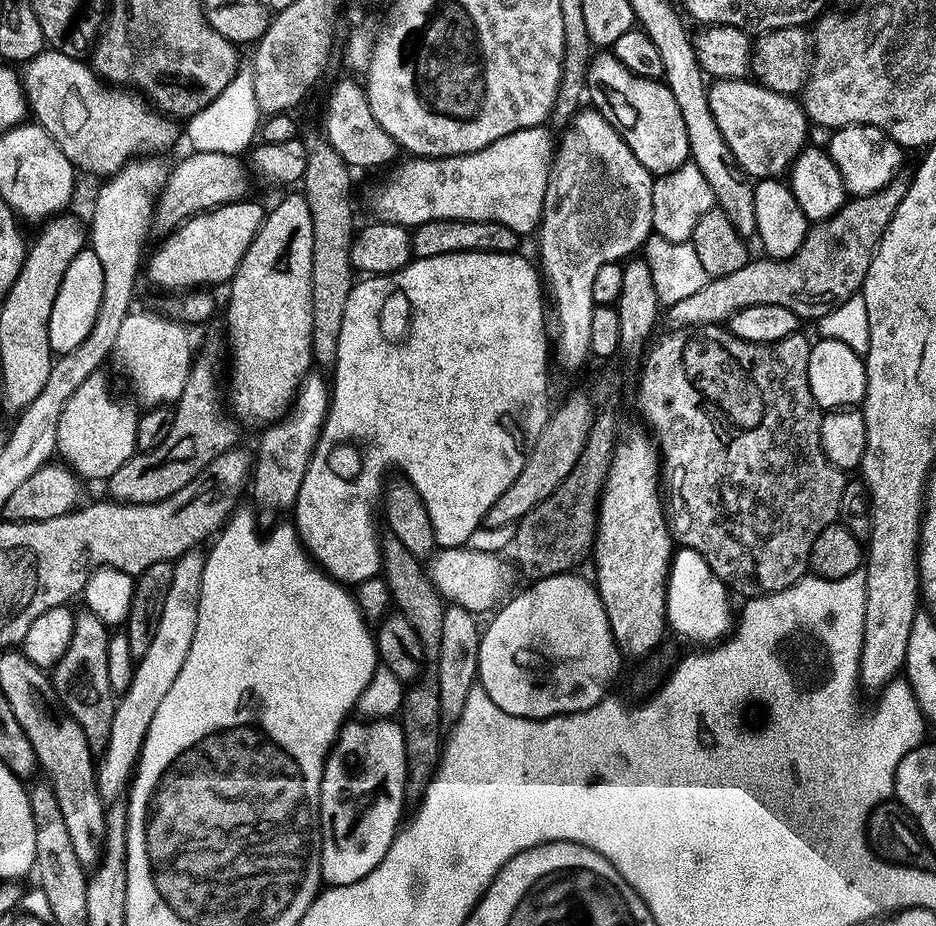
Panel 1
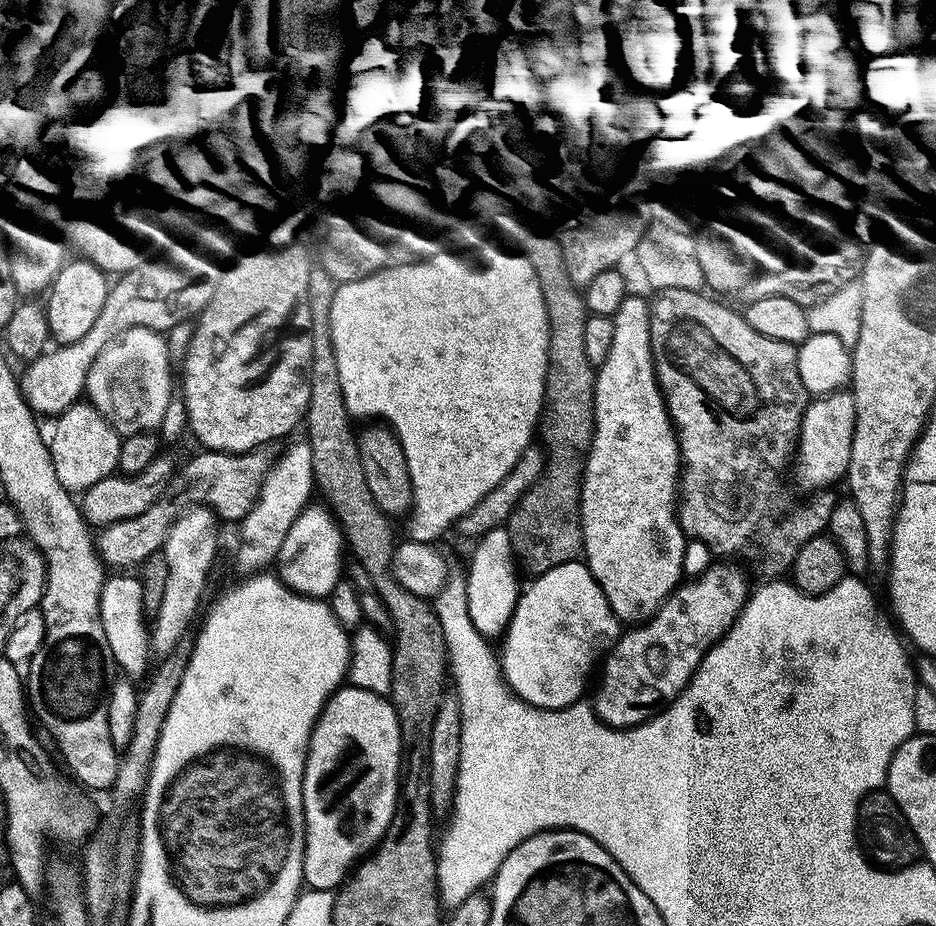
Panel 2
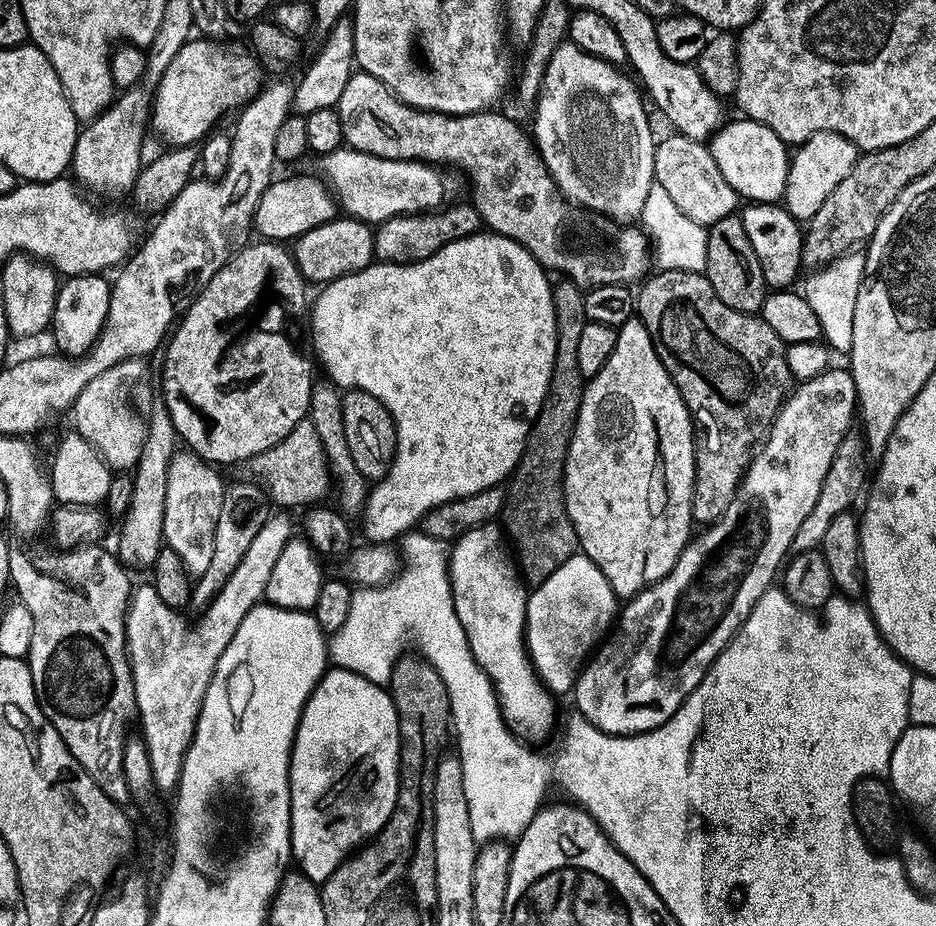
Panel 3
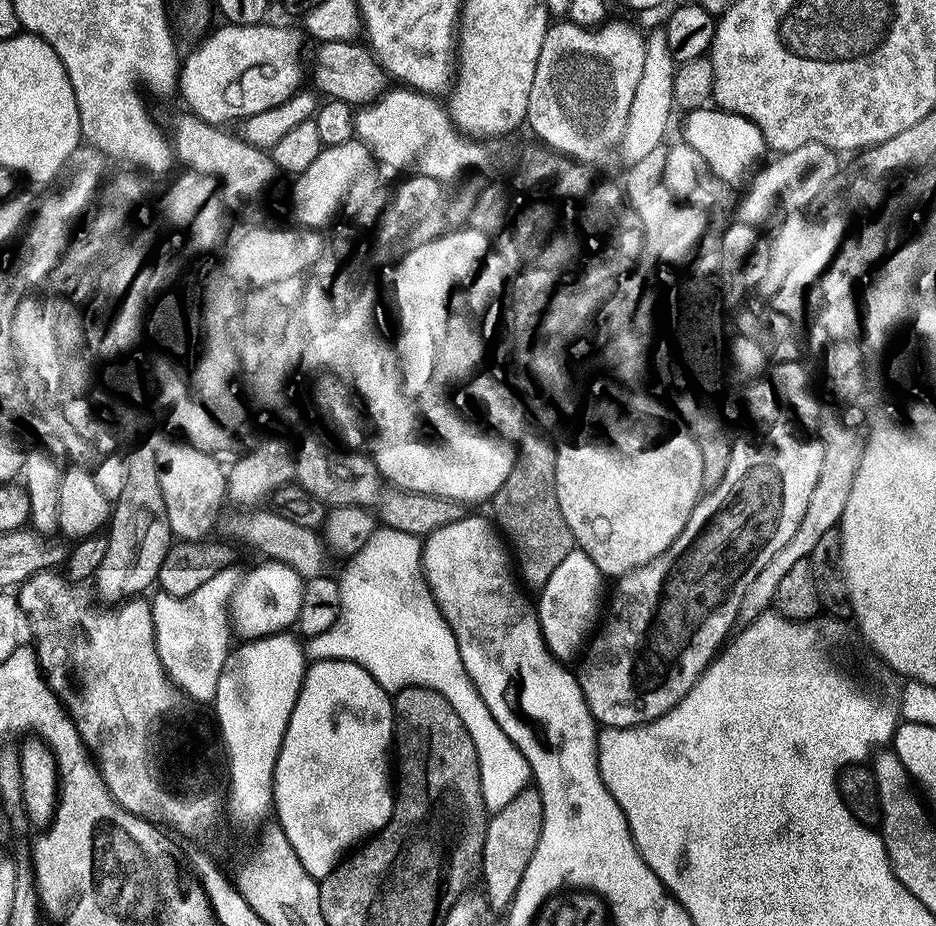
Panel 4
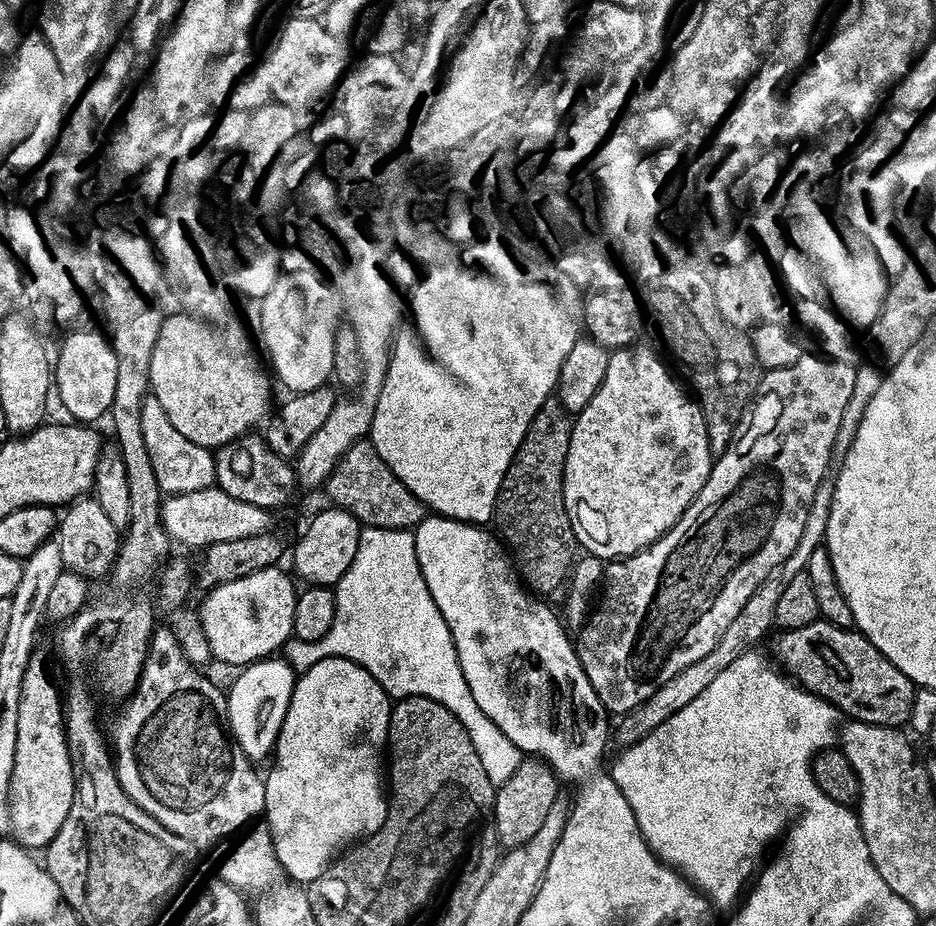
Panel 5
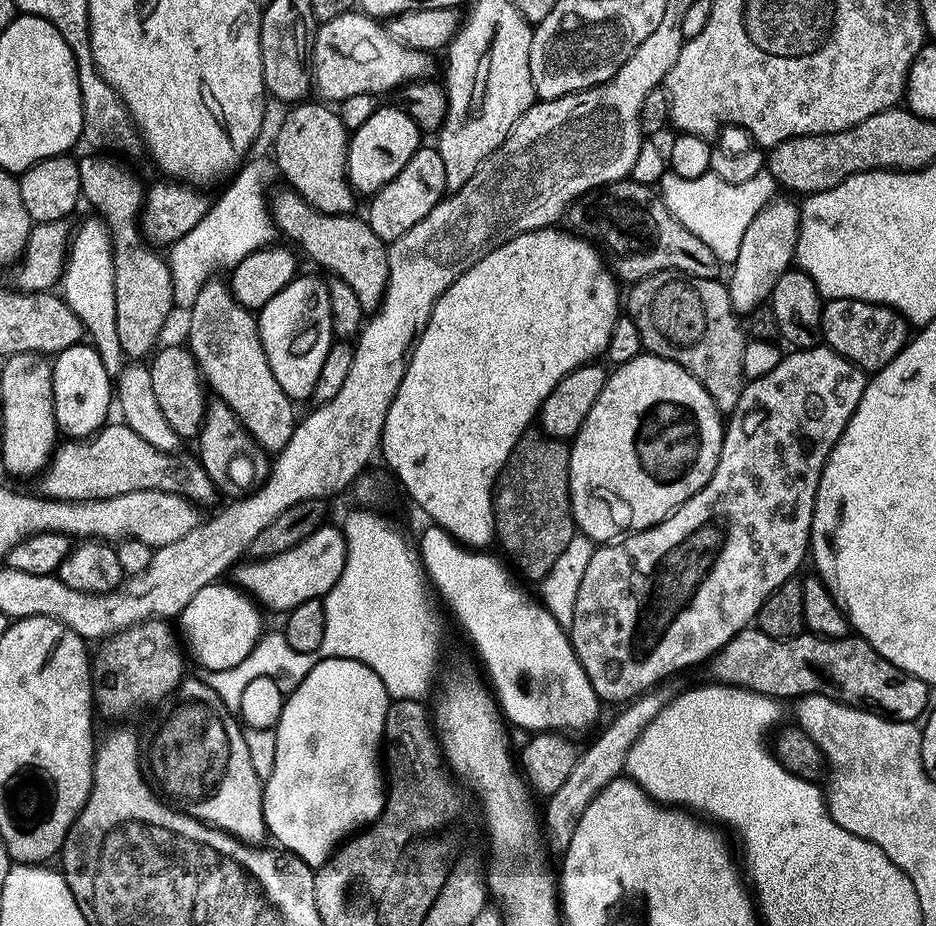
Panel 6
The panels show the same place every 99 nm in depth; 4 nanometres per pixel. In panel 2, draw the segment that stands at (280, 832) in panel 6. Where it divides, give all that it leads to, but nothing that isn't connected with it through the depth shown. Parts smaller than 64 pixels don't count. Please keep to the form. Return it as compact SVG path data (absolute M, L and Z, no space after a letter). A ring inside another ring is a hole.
M348 687L337 688L320 711L304 763L304 883L317 892L332 892L345 883L354 865L365 859L388 832L400 798L400 720L391 699L368 688Z

